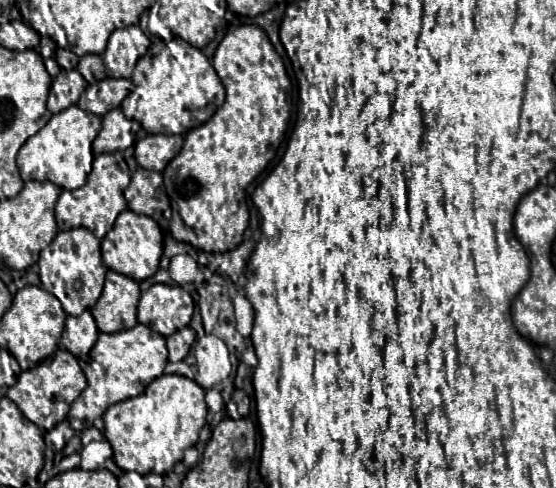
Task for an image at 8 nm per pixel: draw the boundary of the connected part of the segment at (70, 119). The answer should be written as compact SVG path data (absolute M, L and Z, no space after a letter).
M71 105L61 113L55 113L49 119L49 123L39 133L29 137L19 149L17 167L19 167L21 179L51 181L57 187L69 189L69 191L79 189L81 185L85 185L87 175L91 173L91 161L93 161L91 143L97 137L99 129L101 129L101 117L95 117L95 123L93 123L89 113L85 113L77 105Z

